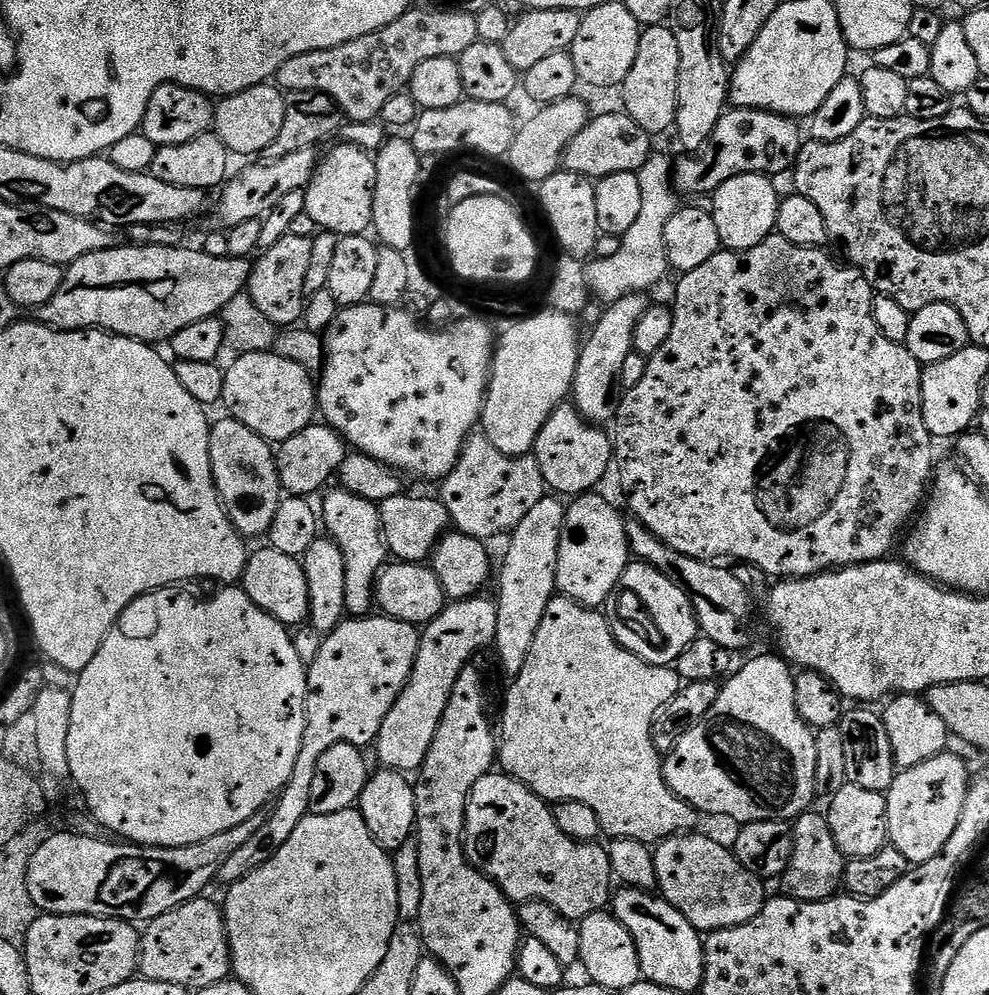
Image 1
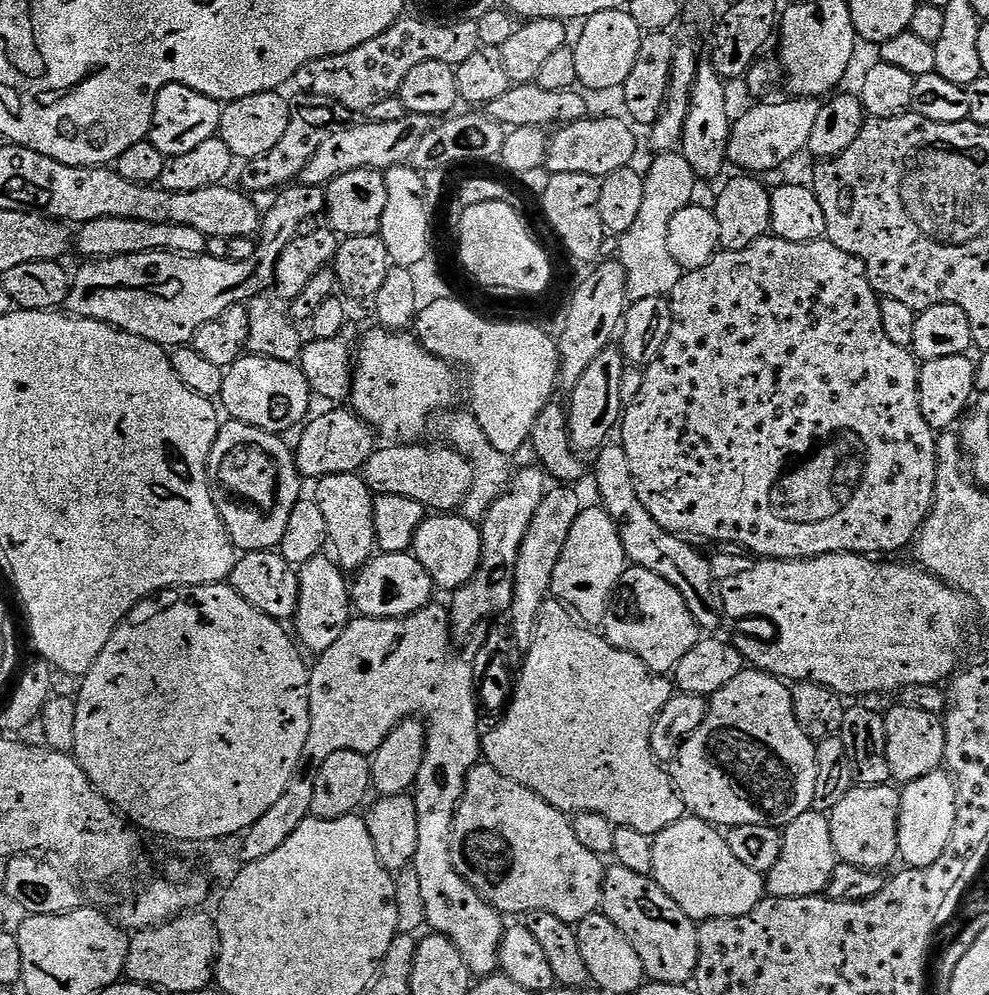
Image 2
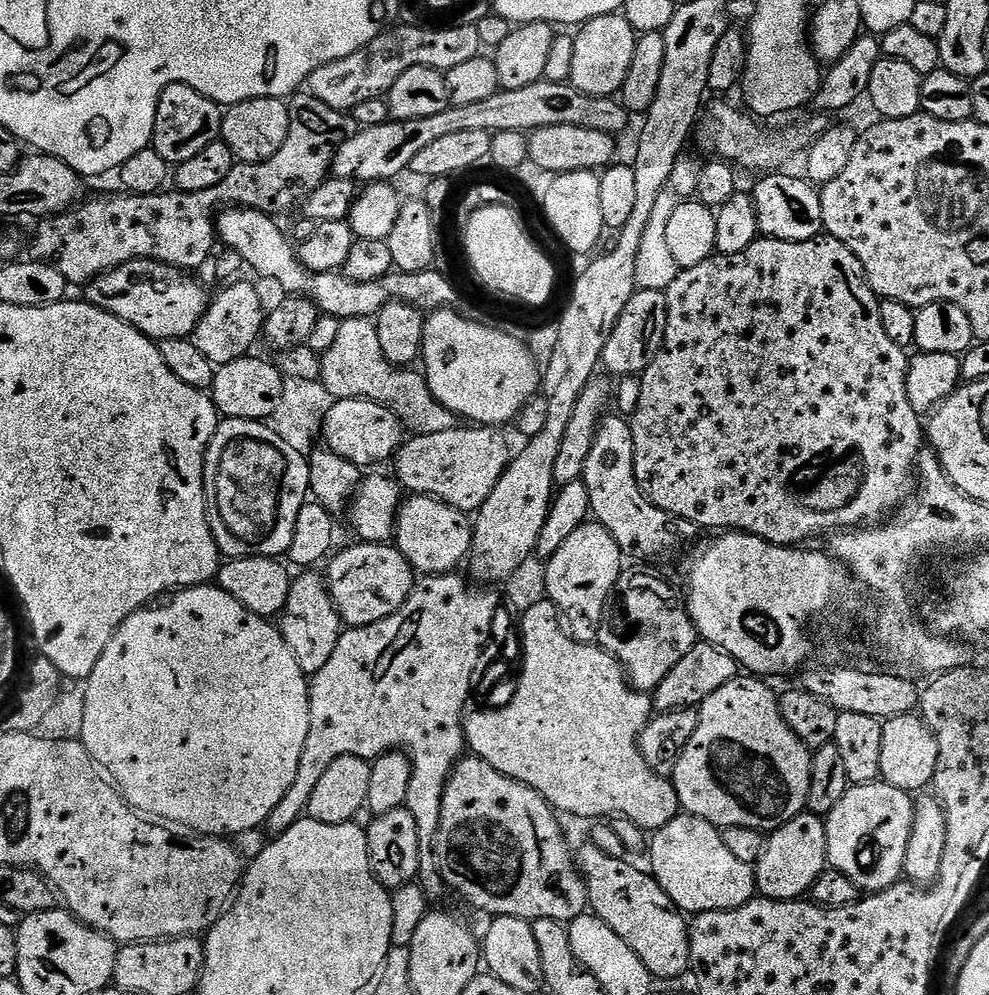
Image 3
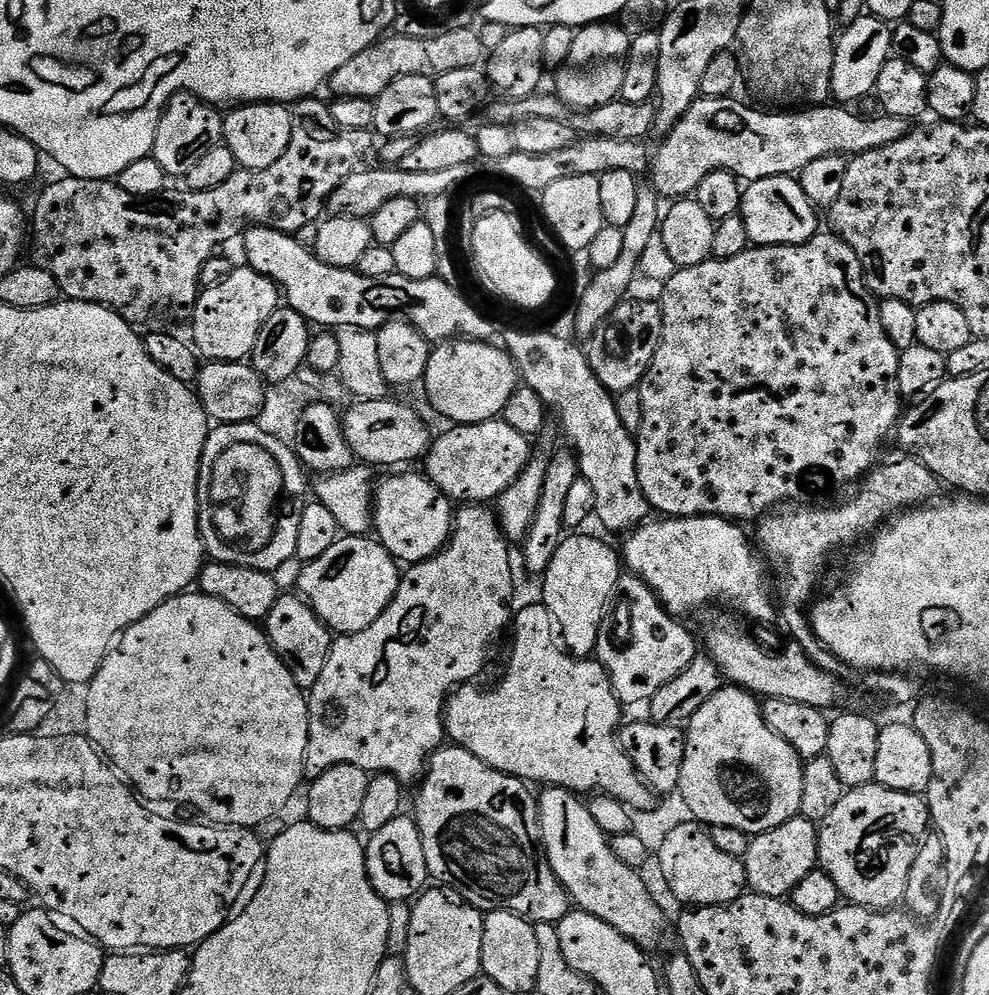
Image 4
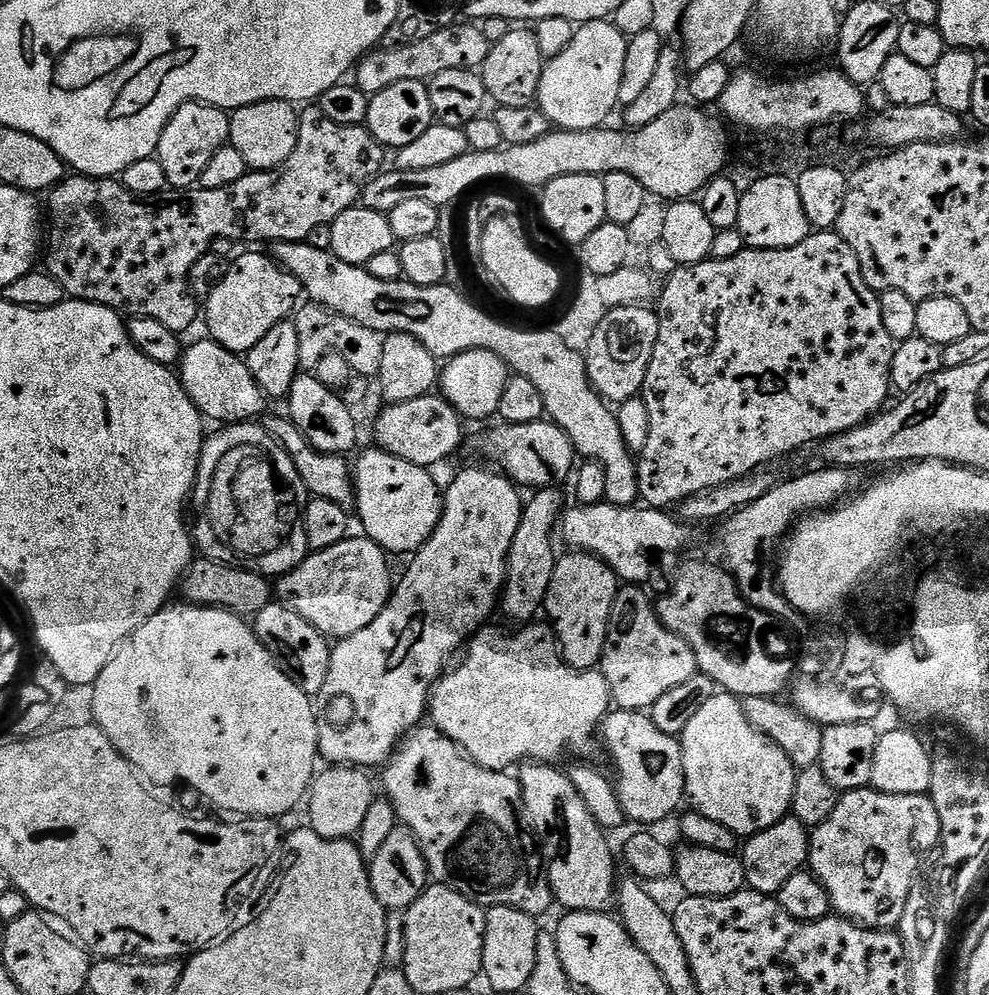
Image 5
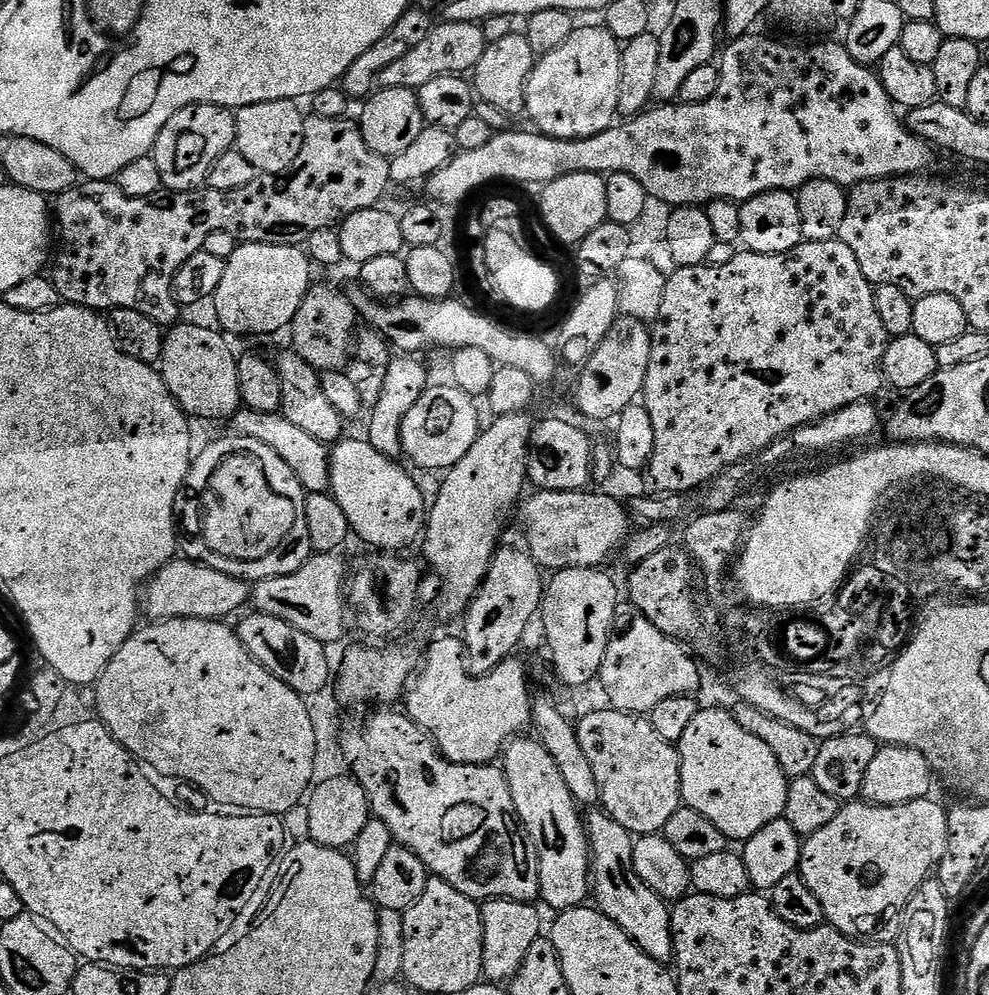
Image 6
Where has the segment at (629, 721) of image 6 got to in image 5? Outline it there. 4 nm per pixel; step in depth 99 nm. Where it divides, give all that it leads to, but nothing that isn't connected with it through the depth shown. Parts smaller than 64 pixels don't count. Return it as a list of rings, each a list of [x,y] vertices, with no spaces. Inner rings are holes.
[[[623,710],[609,711],[604,717],[603,724],[598,729],[599,735],[604,736],[604,744],[608,747],[608,756],[612,759],[612,768],[616,771],[614,783],[618,802],[622,804],[622,810],[629,821],[636,826],[656,826],[667,816],[677,815],[676,807],[685,803],[684,790],[684,749],[681,741],[675,736],[666,734],[654,726],[651,715],[647,711],[626,712]]]

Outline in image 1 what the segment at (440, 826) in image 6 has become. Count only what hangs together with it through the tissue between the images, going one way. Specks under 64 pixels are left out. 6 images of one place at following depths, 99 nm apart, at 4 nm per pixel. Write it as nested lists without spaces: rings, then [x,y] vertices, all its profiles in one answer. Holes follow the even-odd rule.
[[[503,770],[487,772],[470,790],[464,853],[472,866],[493,880],[513,902],[541,900],[573,922],[605,911],[614,895],[614,877],[608,849],[600,846],[566,838],[545,800]]]

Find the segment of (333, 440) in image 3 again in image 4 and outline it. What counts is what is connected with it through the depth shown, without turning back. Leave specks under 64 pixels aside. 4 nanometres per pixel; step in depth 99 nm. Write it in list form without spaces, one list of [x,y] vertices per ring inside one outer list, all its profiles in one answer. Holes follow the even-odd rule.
[[[385,398],[383,400],[360,400],[356,402],[356,405],[353,406],[352,409],[347,413],[346,411],[343,413],[342,419],[344,421],[344,433],[347,436],[347,441],[350,442],[350,446],[352,447],[352,455],[355,457],[357,461],[363,462],[369,466],[377,466],[376,464],[404,464],[400,466],[408,466],[411,460],[419,461],[421,457],[427,453],[428,448],[432,445],[432,441],[434,439],[434,432],[431,432],[428,429],[428,424],[423,420],[422,417],[419,416],[418,413],[415,412],[414,409],[411,408],[408,404],[399,404],[398,401],[392,400],[393,398]]]

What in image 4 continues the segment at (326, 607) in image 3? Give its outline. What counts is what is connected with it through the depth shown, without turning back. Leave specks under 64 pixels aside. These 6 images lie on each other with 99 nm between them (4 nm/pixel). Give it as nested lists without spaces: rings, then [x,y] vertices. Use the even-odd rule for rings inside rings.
[[[299,594],[280,595],[278,602],[274,602],[274,610],[270,610],[268,615],[266,631],[273,650],[284,659],[284,665],[292,672],[292,677],[298,681],[301,688],[311,690],[314,682],[318,682],[318,678],[322,675],[322,666],[326,666],[326,658],[332,649],[333,633],[321,622],[316,611],[309,606],[308,601]]]

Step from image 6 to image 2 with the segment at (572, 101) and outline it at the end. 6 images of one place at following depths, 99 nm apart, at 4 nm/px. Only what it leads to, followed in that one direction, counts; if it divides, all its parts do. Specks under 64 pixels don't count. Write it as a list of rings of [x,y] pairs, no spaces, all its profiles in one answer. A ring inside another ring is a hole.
[[[615,8],[587,17],[582,27],[584,29],[581,30],[580,37],[574,40],[574,62],[578,66],[579,87],[589,88],[592,92],[608,92],[611,88],[623,89],[626,78],[630,78],[630,70],[634,70],[634,62],[638,58],[642,35],[638,22],[634,22],[634,18],[630,18],[624,8]]]

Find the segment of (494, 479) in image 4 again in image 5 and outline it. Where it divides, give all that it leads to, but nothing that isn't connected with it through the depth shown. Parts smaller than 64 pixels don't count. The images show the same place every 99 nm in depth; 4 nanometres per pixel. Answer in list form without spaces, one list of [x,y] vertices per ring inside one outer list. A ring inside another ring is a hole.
[[[542,419],[529,424],[501,423],[499,427],[497,432],[489,434],[484,452],[493,460],[491,463],[513,484],[521,489],[539,490],[563,485],[563,480],[568,475],[568,479],[573,475],[578,464],[578,453],[570,438],[558,425]]]

